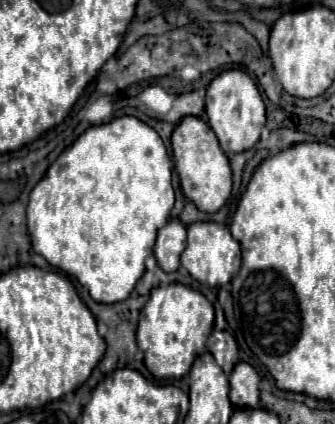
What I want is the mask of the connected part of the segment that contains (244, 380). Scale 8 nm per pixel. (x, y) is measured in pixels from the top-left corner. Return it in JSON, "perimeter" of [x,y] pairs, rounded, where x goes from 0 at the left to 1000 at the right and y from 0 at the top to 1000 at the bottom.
{"perimeter":[[[710,854],[687,882],[687,948],[699,962],[770,962],[776,958],[776,887],[770,877],[734,858]]]}

